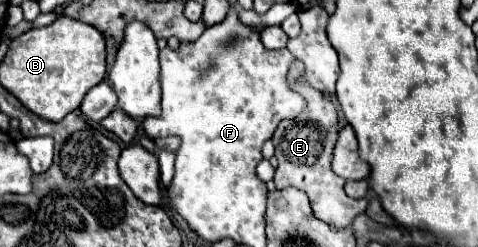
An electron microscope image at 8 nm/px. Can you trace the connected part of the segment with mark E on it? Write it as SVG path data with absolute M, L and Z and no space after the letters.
M292 83L292 87L308 101L308 107L302 115L298 115L292 121L282 121L278 129L274 131L274 145L276 145L276 157L278 167L274 173L276 187L298 187L306 191L312 203L312 211L318 219L336 225L346 227L354 221L358 213L362 213L368 205L368 199L352 199L344 191L344 179L338 177L330 163L332 163L332 149L338 139L338 117L336 109L320 91L310 87L308 83Z

